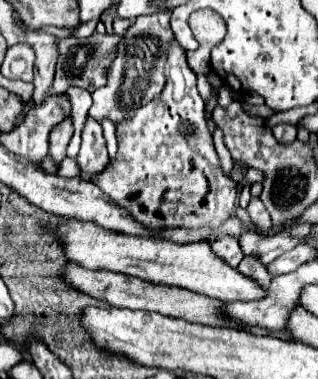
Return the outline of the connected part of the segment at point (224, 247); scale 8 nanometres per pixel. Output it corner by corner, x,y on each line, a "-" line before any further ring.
225,236
225,240
217,240
217,244
211,244
211,250
231,268
237,268
237,264
243,260
239,240
233,240
233,236

